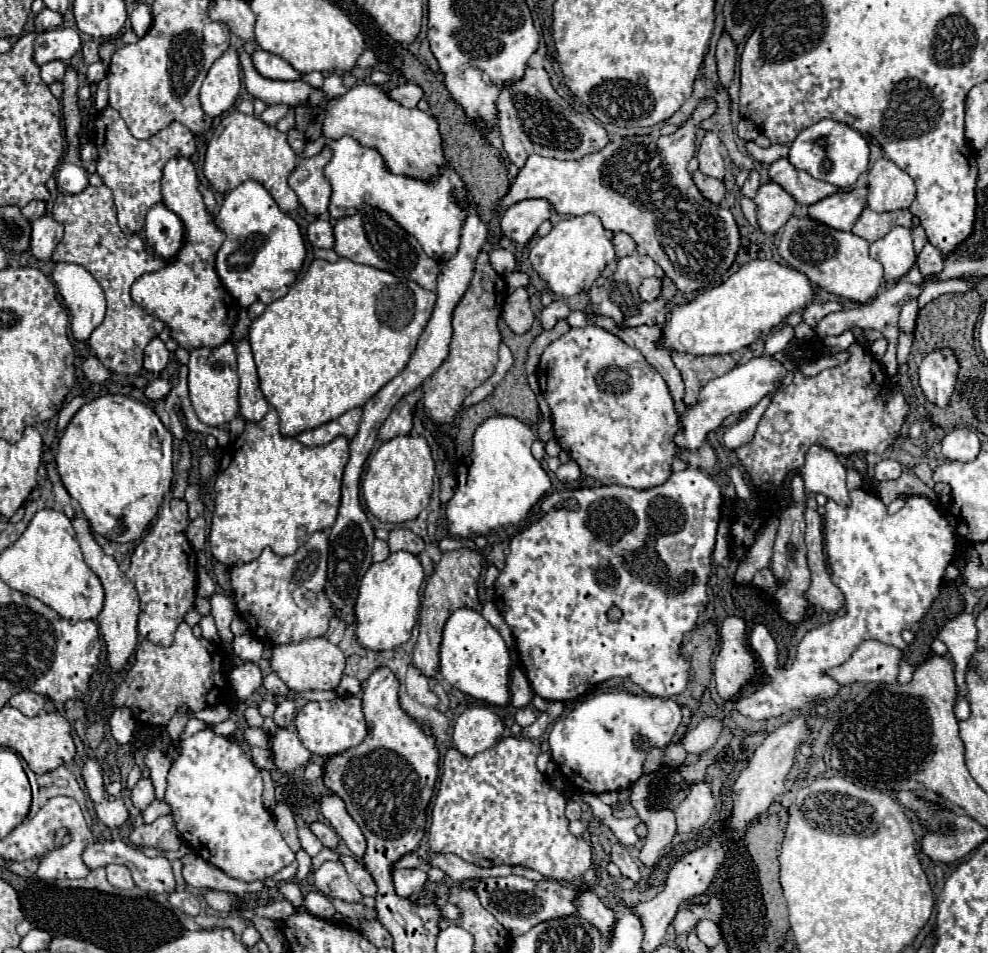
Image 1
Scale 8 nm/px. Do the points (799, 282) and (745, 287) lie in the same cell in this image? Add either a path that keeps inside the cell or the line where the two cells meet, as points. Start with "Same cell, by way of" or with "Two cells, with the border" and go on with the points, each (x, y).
Same cell, by way of (772, 287)

